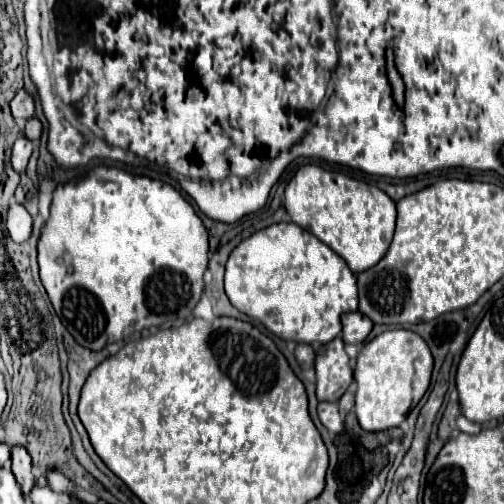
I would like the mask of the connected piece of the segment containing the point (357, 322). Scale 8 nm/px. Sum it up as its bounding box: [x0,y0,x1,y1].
[341,312,373,344]

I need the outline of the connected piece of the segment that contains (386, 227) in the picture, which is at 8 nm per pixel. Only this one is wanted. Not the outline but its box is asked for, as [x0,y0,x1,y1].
[285,164,395,274]

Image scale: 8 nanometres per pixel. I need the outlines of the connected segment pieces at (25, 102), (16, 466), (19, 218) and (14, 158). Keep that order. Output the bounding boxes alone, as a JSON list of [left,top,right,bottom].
[[11,90,35,122],[11,446,35,494],[7,204,33,244],[11,136,33,172]]

